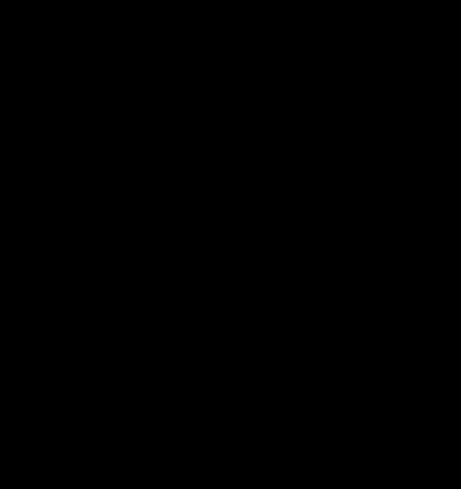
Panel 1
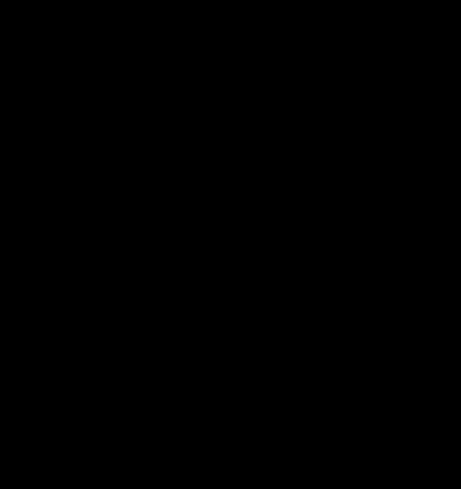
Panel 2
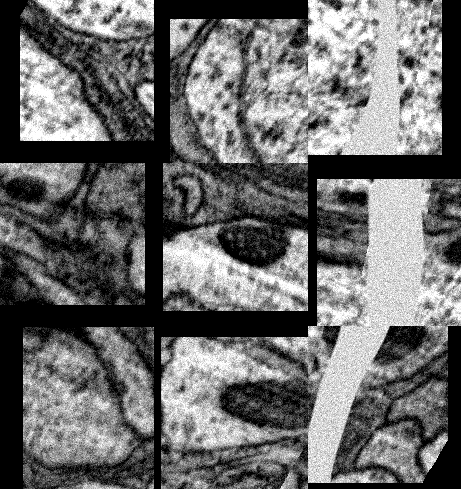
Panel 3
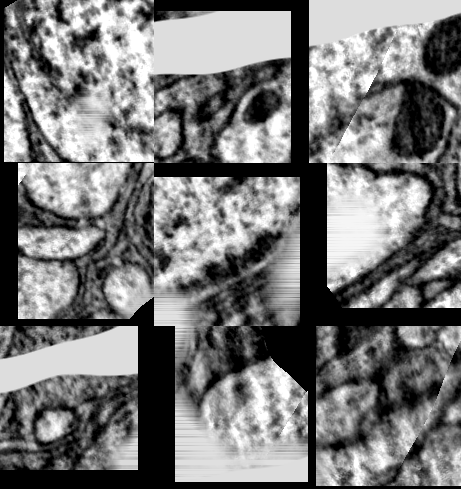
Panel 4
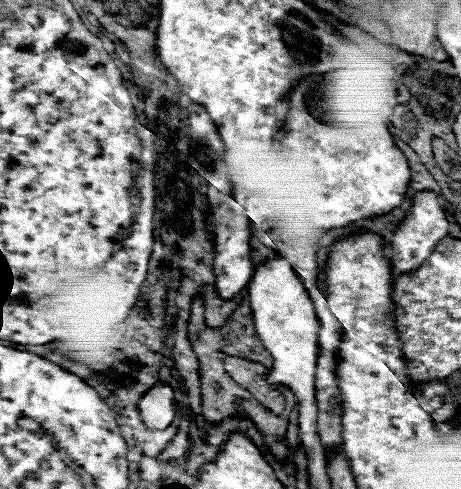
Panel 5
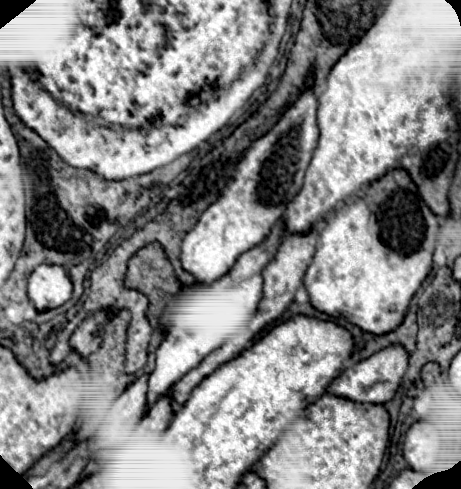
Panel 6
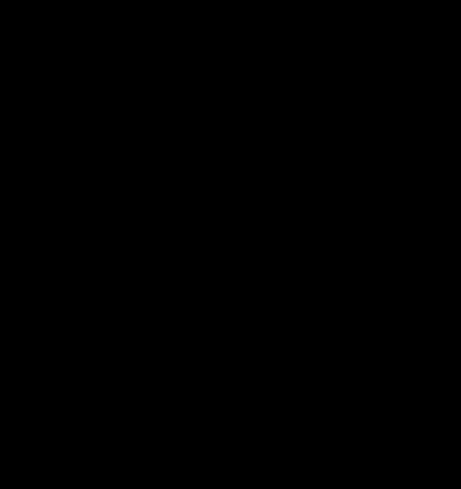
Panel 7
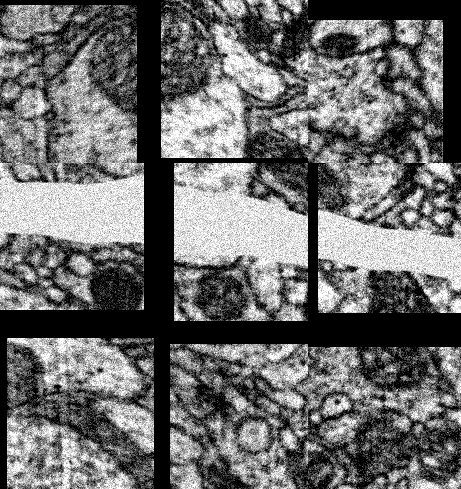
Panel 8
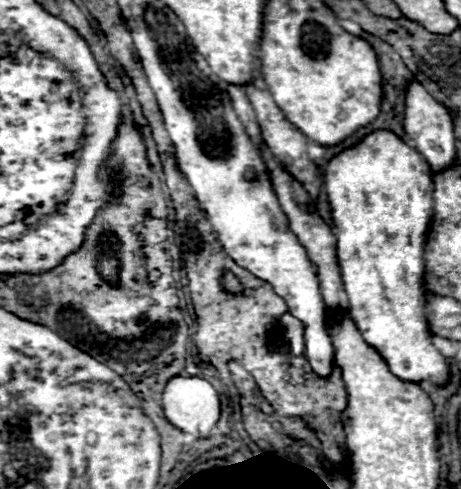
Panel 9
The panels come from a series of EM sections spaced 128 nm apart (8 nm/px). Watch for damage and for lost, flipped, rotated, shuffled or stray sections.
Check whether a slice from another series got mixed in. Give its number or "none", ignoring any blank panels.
8

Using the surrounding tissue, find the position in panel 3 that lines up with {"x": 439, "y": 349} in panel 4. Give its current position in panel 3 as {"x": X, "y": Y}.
{"x": 181, "y": 341}

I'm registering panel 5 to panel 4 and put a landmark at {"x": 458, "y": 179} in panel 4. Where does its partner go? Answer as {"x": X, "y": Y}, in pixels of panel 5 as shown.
{"x": 252, "y": 380}

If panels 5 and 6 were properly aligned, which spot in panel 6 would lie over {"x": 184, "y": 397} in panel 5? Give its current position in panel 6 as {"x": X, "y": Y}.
{"x": 87, "y": 289}

